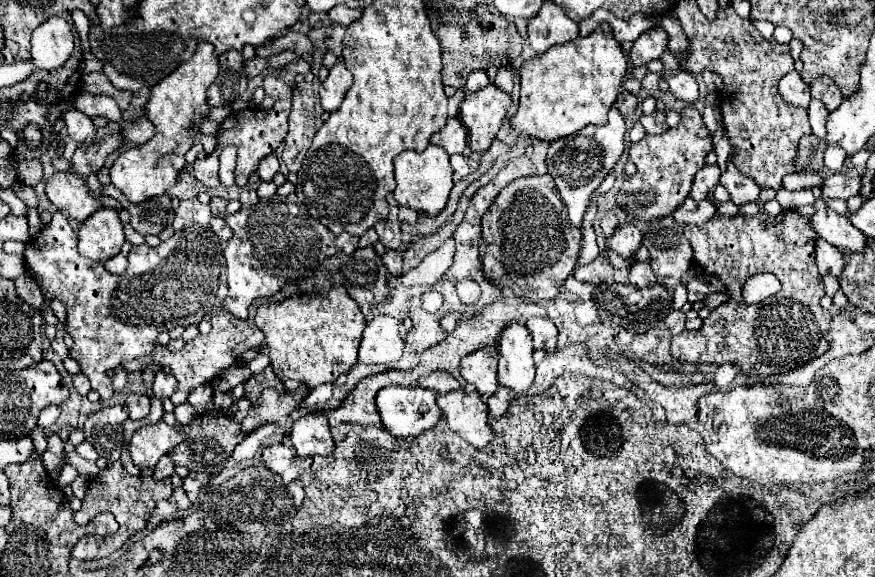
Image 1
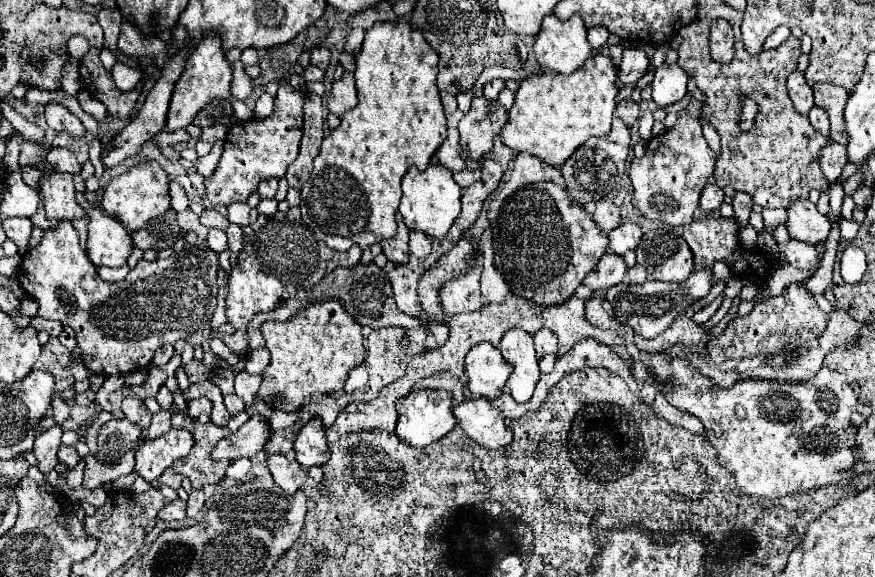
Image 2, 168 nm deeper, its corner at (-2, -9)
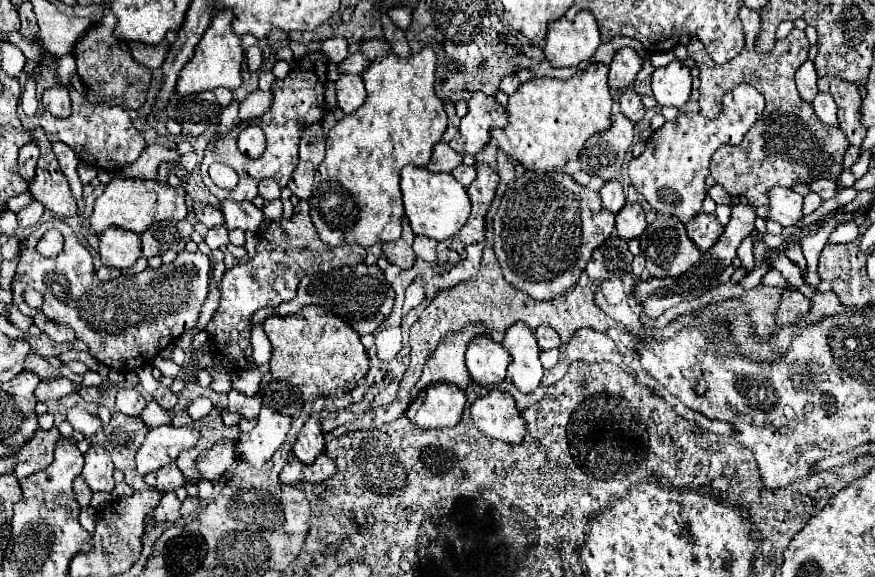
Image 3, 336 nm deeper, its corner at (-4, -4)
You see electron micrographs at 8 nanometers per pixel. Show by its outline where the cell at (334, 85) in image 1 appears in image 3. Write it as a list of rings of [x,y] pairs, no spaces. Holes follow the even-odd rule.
[[[340,74],[340,78],[336,80],[336,92],[338,92],[338,108],[344,114],[350,114],[356,108],[360,108],[360,104],[366,98],[364,82],[358,74]]]

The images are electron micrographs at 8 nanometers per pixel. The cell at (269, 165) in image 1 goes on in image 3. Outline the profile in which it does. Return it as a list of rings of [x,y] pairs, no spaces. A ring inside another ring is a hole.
[[[262,180],[260,182],[260,196],[270,202],[270,200],[276,200],[280,198],[280,186],[274,182],[274,180]]]

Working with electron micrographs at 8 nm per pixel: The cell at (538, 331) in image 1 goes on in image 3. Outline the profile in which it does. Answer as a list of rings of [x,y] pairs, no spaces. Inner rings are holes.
[[[540,326],[536,330],[536,340],[540,350],[550,350],[550,348],[558,348],[560,346],[560,338],[556,334],[556,330],[552,330],[550,326]]]

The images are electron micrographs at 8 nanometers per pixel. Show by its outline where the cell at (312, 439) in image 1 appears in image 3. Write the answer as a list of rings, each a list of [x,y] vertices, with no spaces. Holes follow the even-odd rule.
[[[314,412],[306,420],[306,424],[302,426],[302,430],[296,438],[294,454],[304,464],[312,464],[322,452],[324,452],[324,432],[322,432],[322,424],[320,424],[320,416]]]

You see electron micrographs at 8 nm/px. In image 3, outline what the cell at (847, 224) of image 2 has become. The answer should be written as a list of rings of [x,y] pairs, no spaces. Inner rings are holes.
[[[842,222],[836,226],[836,230],[830,234],[830,242],[832,244],[846,244],[846,242],[852,242],[856,240],[858,236],[858,226],[854,222]]]

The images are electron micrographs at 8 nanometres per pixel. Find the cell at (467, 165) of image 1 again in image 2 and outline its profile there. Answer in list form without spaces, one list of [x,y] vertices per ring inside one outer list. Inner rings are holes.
[[[460,171],[460,173],[454,173],[454,181],[460,185],[460,187],[470,187],[472,183],[476,183],[480,179],[480,171]]]

